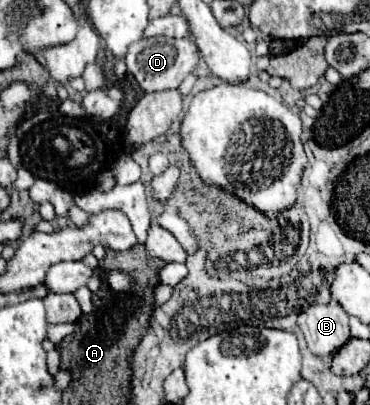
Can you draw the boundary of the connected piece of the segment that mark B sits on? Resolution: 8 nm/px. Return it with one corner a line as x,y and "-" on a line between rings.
336,301
314,305
300,313
298,327
304,333
310,351
318,357
330,357
350,339
348,315

